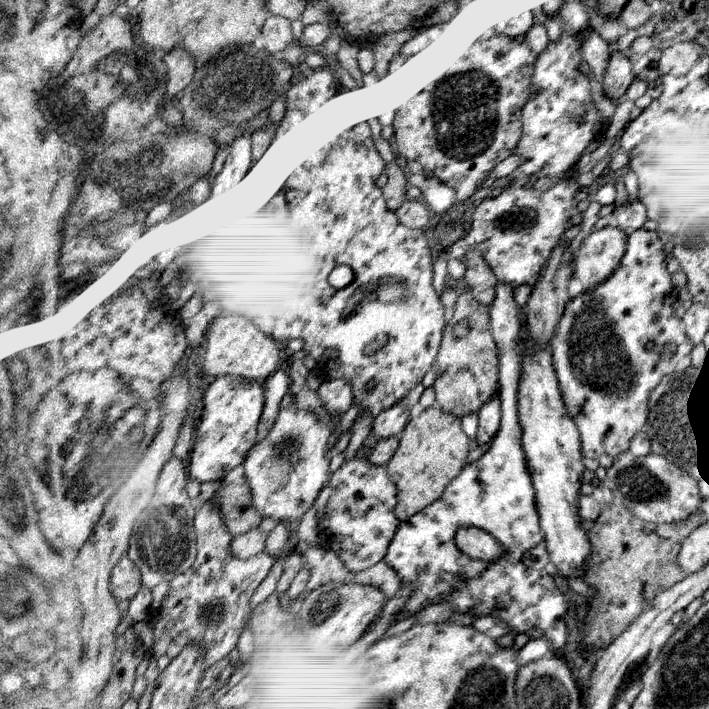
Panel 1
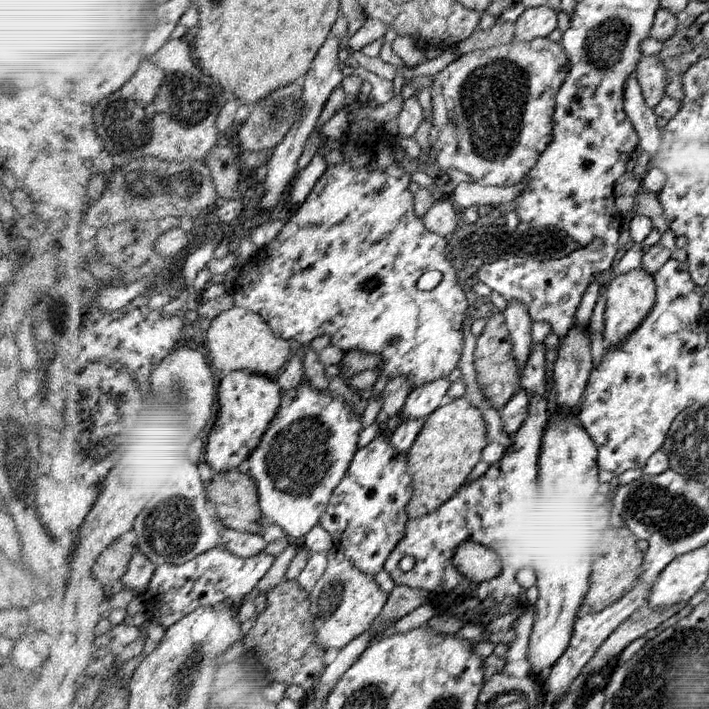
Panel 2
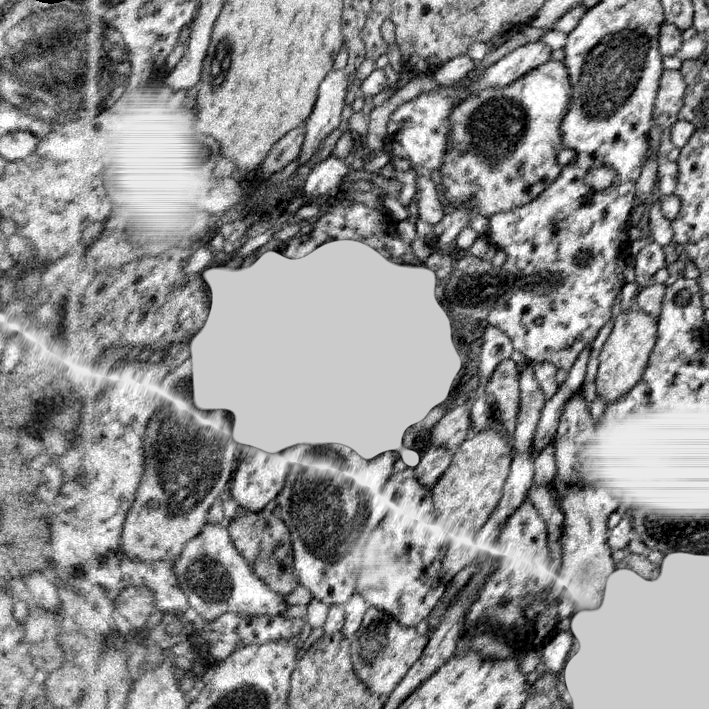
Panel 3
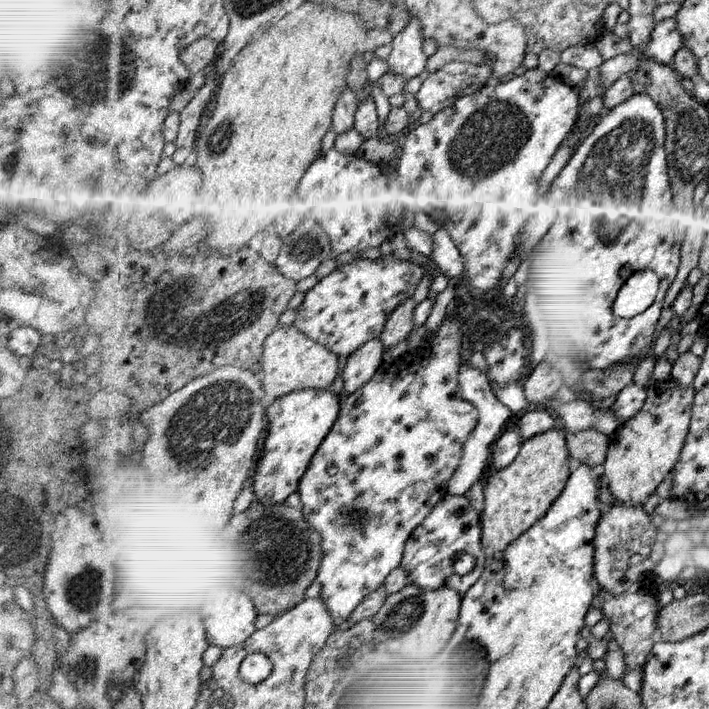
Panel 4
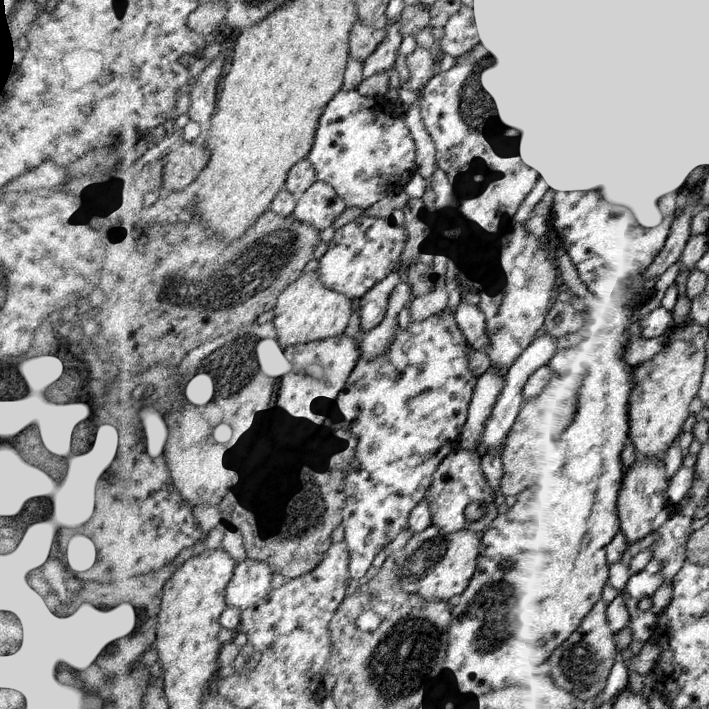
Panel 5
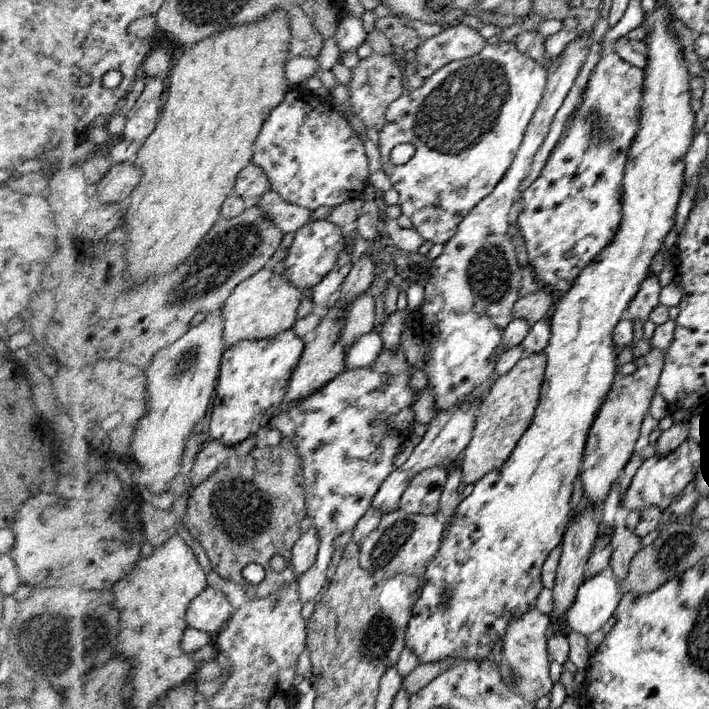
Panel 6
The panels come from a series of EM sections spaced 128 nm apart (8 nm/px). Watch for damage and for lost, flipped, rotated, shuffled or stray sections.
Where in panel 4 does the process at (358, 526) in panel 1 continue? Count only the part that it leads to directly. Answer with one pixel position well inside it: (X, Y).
(455, 526)

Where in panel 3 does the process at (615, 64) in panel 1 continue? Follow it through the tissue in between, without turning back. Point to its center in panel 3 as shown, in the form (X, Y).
(670, 99)

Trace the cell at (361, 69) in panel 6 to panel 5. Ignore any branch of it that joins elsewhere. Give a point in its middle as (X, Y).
(422, 67)

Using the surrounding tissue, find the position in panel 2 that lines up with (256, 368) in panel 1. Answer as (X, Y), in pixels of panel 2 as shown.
(263, 369)

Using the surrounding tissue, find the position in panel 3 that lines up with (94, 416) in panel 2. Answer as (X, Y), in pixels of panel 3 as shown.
(113, 466)

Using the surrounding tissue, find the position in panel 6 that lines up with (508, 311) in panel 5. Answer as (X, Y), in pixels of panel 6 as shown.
(462, 310)

